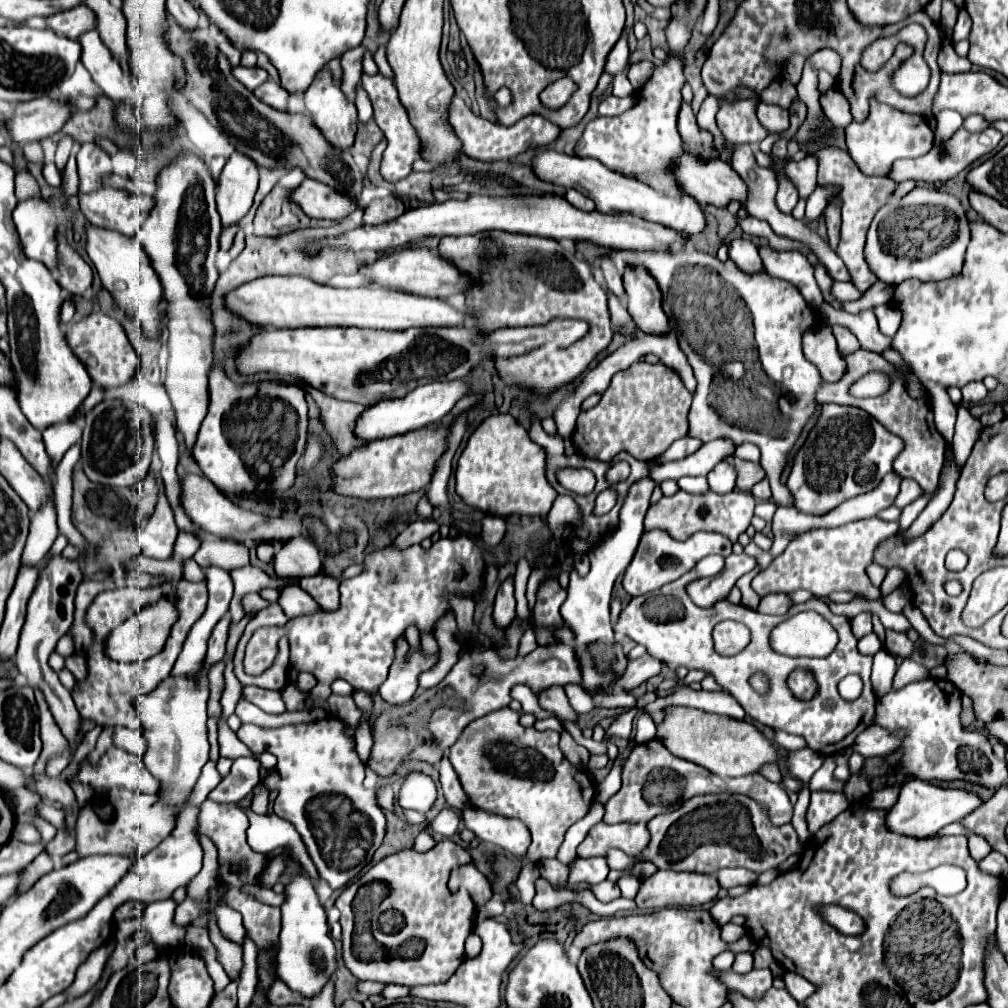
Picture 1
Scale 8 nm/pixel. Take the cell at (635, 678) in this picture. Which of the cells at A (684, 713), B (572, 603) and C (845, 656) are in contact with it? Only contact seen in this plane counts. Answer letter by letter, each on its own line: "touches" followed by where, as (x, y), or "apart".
A: apart
B: touches (618, 676)
C: touches (656, 658)

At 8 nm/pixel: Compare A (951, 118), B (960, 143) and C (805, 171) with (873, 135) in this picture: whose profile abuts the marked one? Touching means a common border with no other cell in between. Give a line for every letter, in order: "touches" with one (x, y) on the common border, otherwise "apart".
A: touches (934, 137)
B: touches (907, 158)
C: apart

